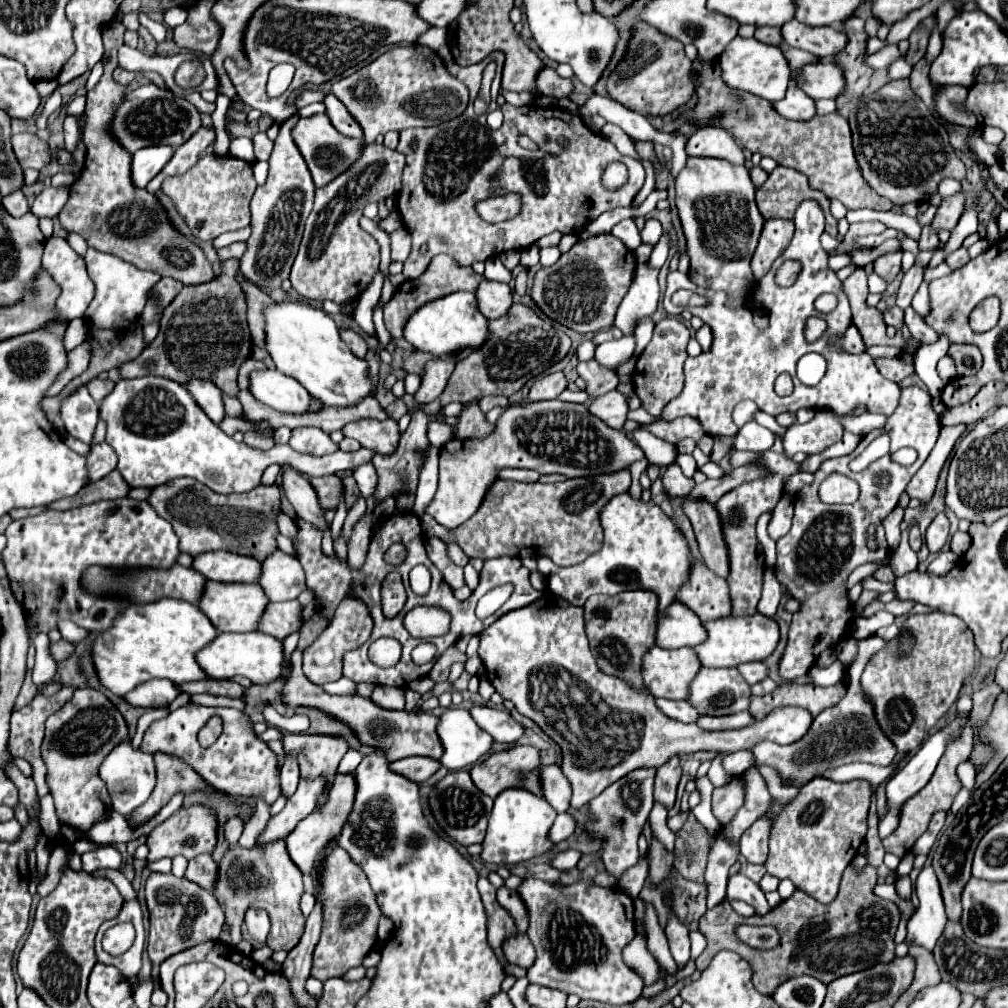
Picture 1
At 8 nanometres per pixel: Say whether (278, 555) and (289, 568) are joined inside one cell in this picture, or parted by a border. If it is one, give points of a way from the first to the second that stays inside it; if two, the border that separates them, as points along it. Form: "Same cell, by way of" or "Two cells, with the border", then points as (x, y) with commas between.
Same cell, by way of (283, 562)

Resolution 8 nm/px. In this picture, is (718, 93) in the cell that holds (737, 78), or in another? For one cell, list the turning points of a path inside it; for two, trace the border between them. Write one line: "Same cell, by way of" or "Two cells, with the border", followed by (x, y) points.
Two cells, with the border (717, 60), (723, 83), (727, 87), (749, 92), (754, 94), (754, 96), (758, 96), (758, 98), (769, 100), (772, 103)

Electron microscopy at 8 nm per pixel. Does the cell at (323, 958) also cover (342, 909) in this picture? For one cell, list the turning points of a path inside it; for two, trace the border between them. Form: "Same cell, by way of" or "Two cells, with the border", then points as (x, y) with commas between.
Same cell, by way of (340, 935)

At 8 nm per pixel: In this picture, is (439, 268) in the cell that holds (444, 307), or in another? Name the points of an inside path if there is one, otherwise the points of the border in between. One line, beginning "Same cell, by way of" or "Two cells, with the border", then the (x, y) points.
Two cells, with the border (417, 309), (419, 308), (419, 305), (424, 305), (427, 301), (437, 300), (439, 297), (447, 296), (452, 292), (470, 292)

